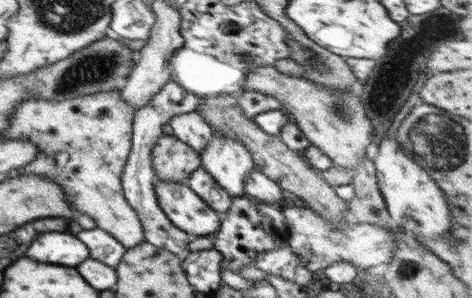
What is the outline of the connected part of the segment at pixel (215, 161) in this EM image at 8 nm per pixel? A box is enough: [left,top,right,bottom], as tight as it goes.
[199,129,255,198]

